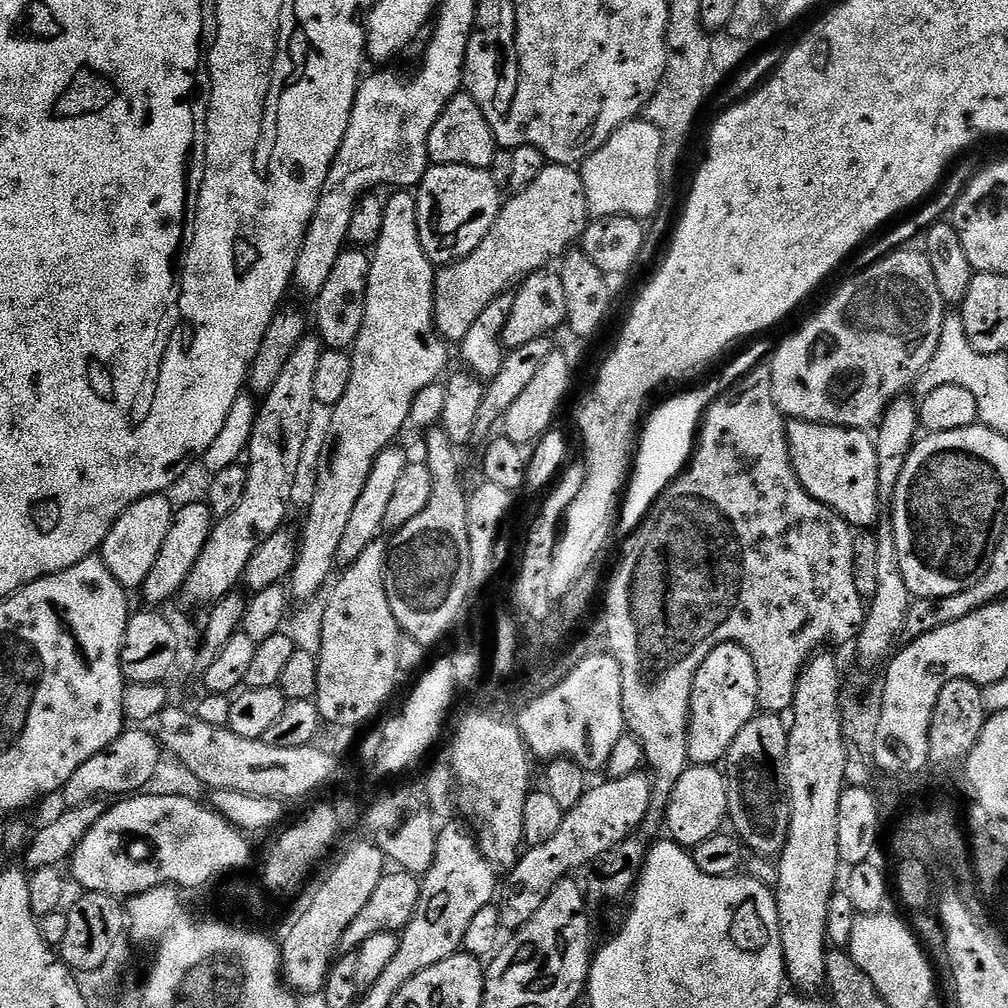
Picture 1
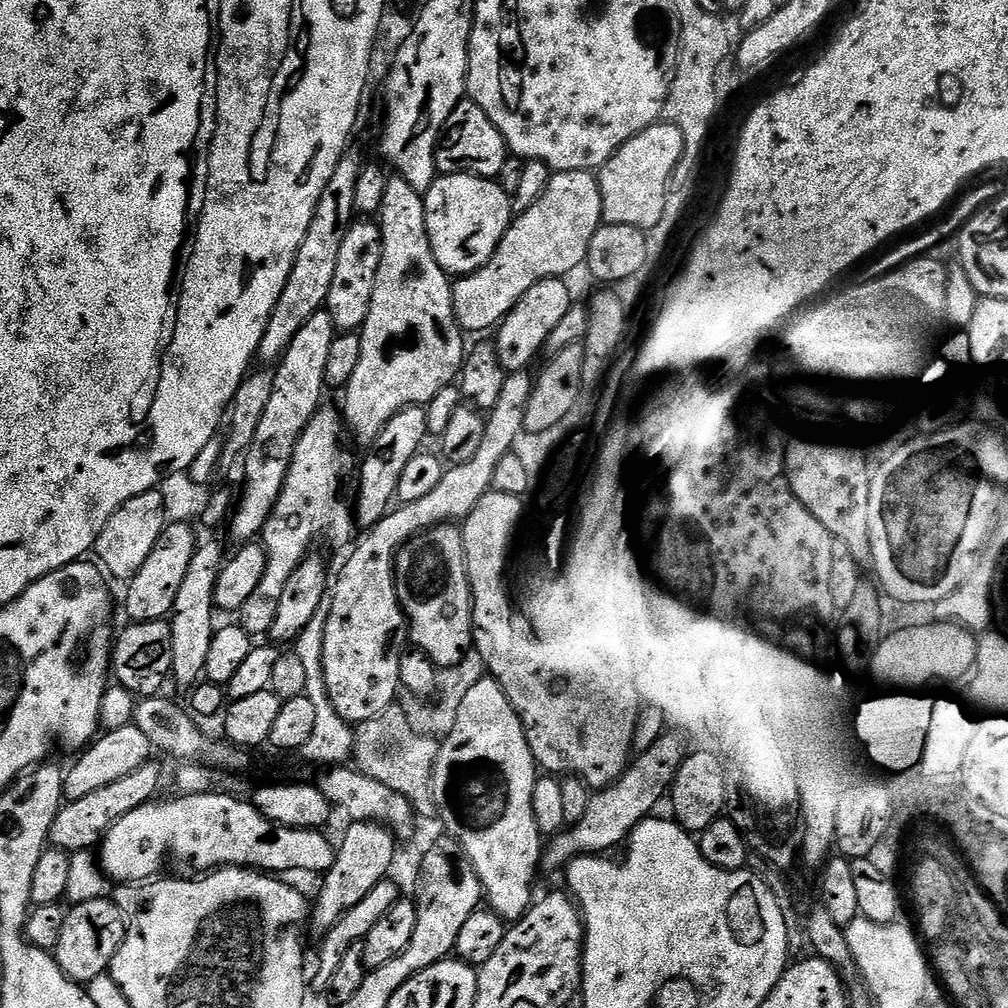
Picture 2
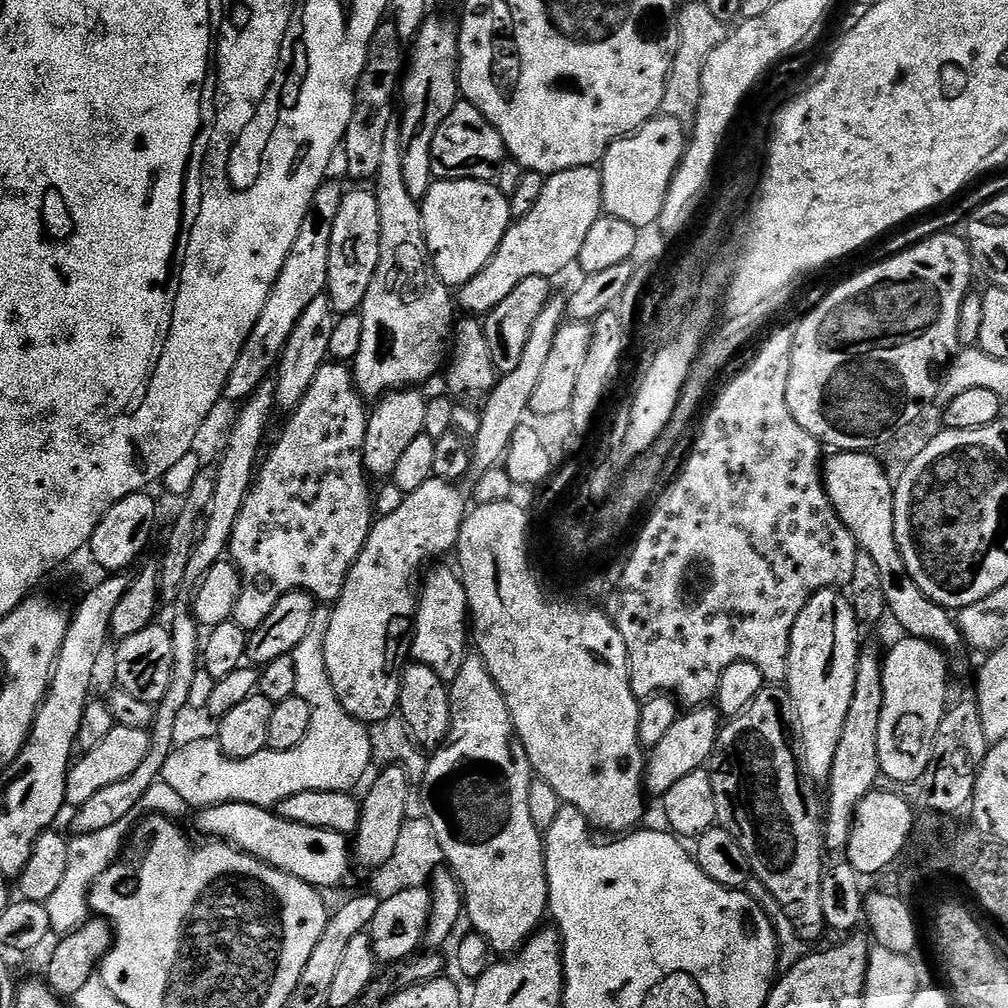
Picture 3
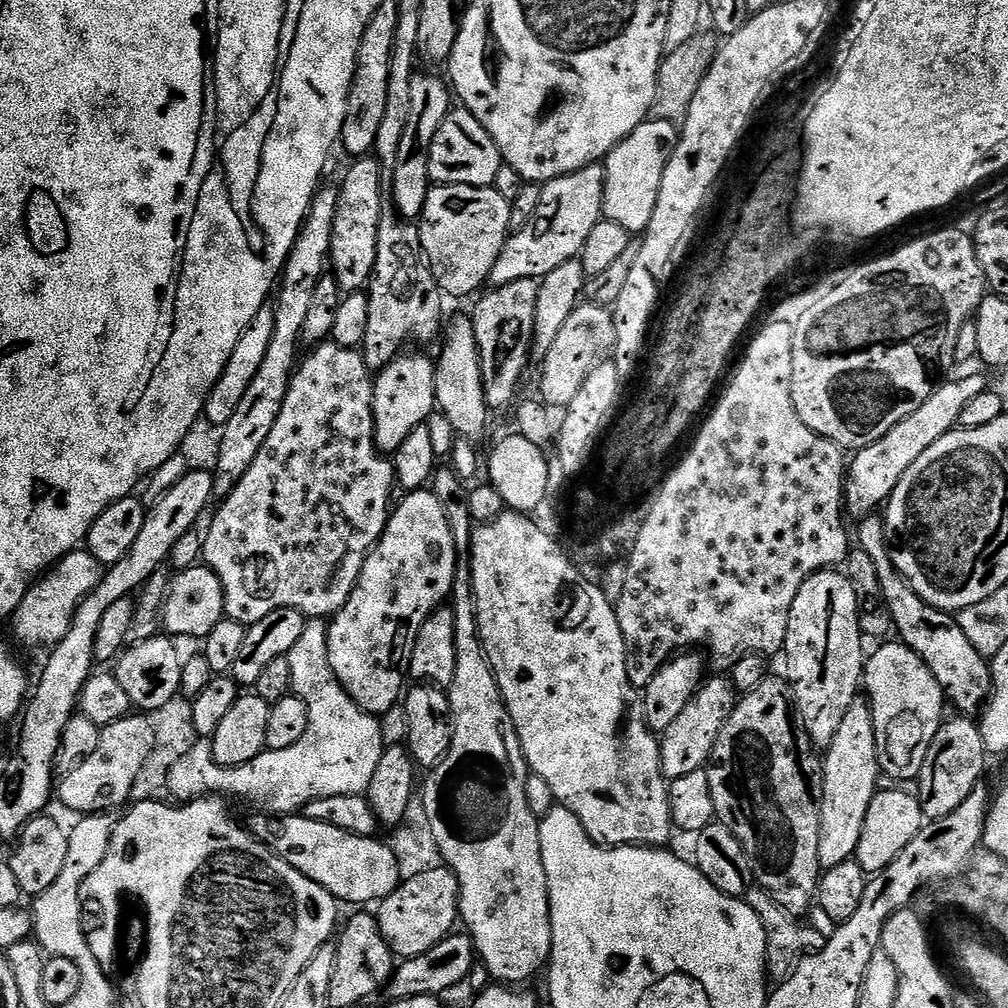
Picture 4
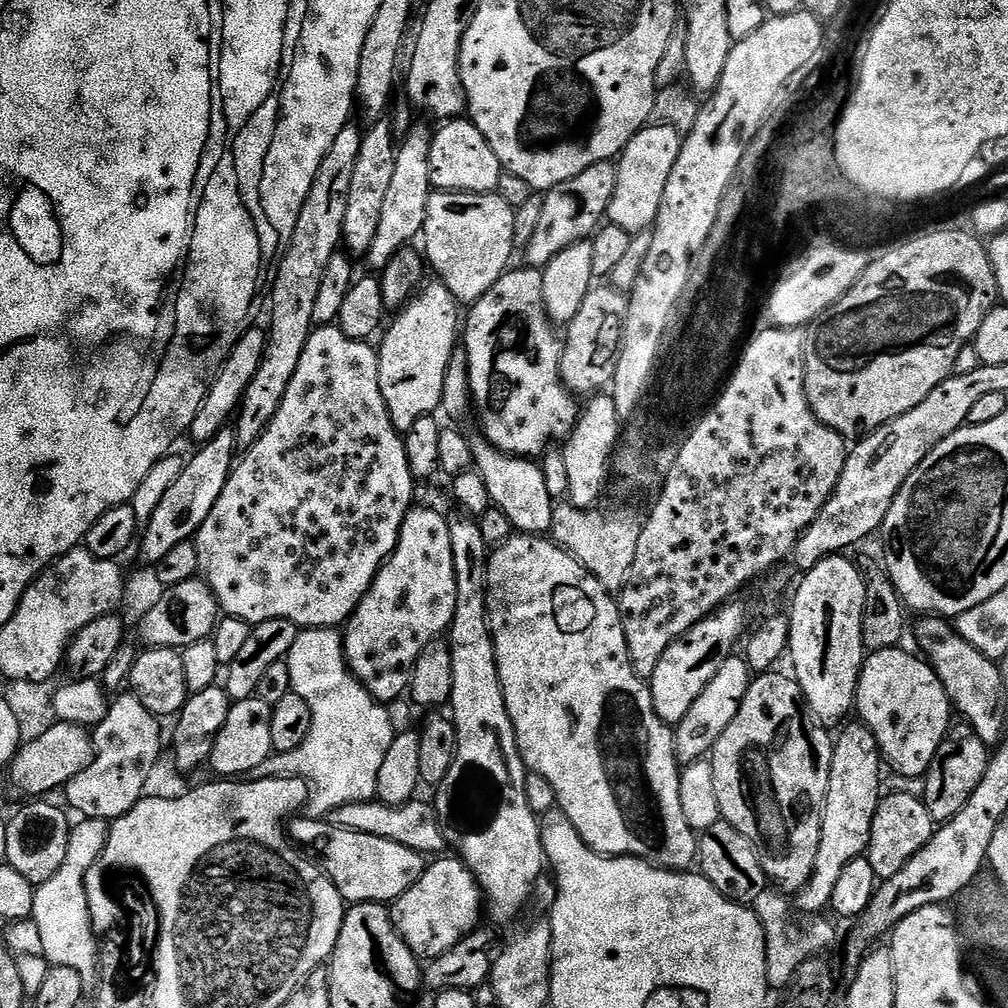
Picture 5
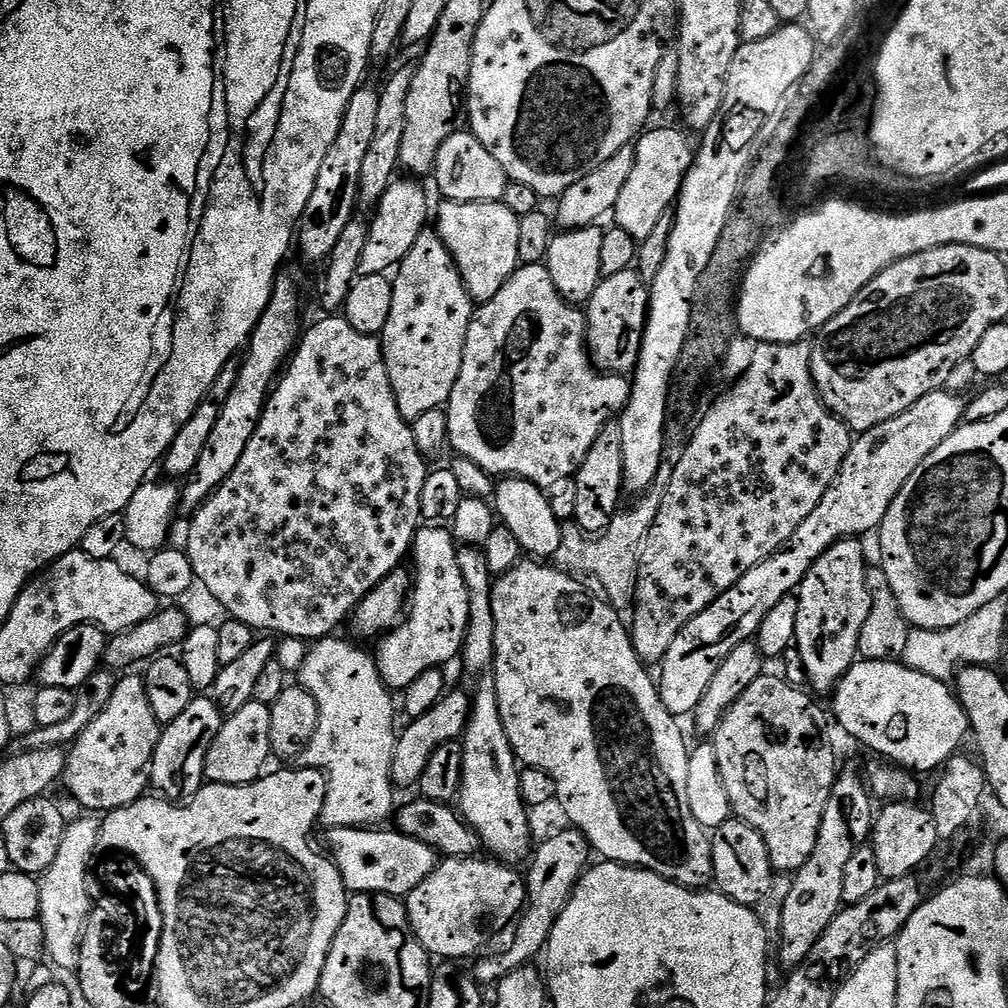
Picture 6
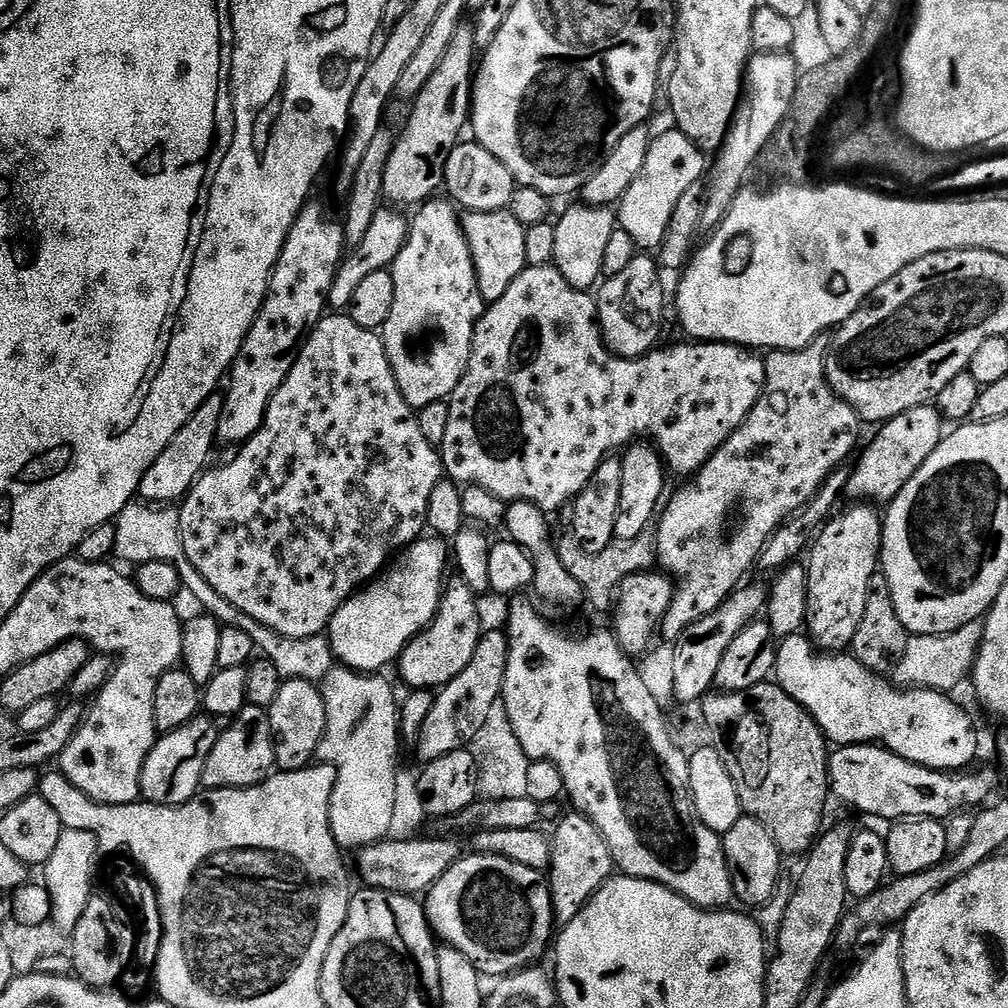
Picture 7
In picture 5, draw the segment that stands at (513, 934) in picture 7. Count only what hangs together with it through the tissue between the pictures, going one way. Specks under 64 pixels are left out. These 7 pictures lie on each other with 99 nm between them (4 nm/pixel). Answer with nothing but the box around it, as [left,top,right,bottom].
[390,858,482,962]

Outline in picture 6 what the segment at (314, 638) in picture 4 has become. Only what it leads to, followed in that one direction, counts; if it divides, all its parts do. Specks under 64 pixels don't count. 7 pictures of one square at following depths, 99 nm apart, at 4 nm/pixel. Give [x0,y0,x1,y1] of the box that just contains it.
[298,634,398,829]

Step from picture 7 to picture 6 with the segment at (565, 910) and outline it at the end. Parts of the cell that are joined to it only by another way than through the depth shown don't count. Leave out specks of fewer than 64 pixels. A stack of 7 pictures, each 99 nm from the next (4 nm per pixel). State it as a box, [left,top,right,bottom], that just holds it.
[470,826,590,986]

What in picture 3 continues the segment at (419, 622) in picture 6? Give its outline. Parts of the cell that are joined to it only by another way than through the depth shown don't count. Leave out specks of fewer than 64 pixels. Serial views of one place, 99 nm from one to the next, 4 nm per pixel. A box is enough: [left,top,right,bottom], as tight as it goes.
[326,478,466,726]

